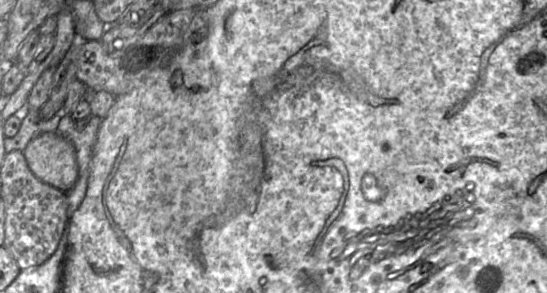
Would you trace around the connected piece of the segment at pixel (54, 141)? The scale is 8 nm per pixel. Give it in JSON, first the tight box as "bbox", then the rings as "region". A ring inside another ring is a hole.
{"bbox":[23,132,79,192],"region":[[[56,132],[33,138],[23,150],[32,173],[42,182],[69,192],[79,177],[73,143]]]}

